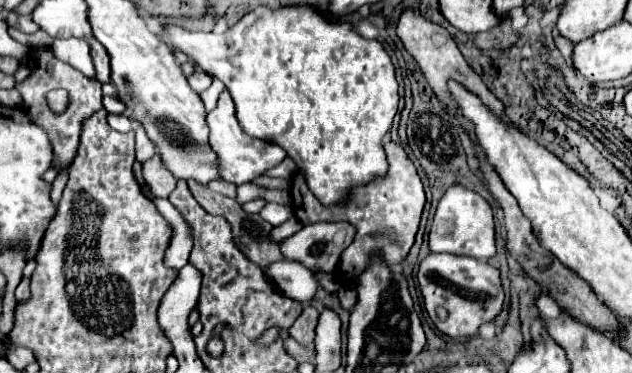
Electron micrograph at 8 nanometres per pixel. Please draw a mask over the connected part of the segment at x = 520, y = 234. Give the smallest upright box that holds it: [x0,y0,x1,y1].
[480,157,616,333]

